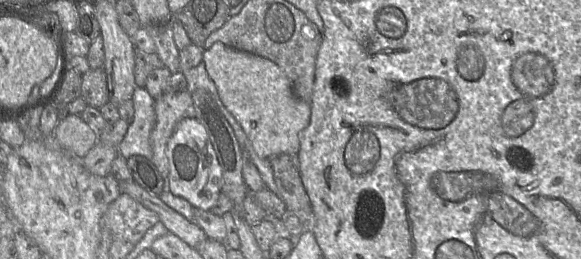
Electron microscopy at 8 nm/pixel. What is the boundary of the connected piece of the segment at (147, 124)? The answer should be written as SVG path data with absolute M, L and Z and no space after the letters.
M136 86L133 94L134 118L118 146L118 153L126 159L142 155L152 161L150 135L156 123L155 100L145 87Z

